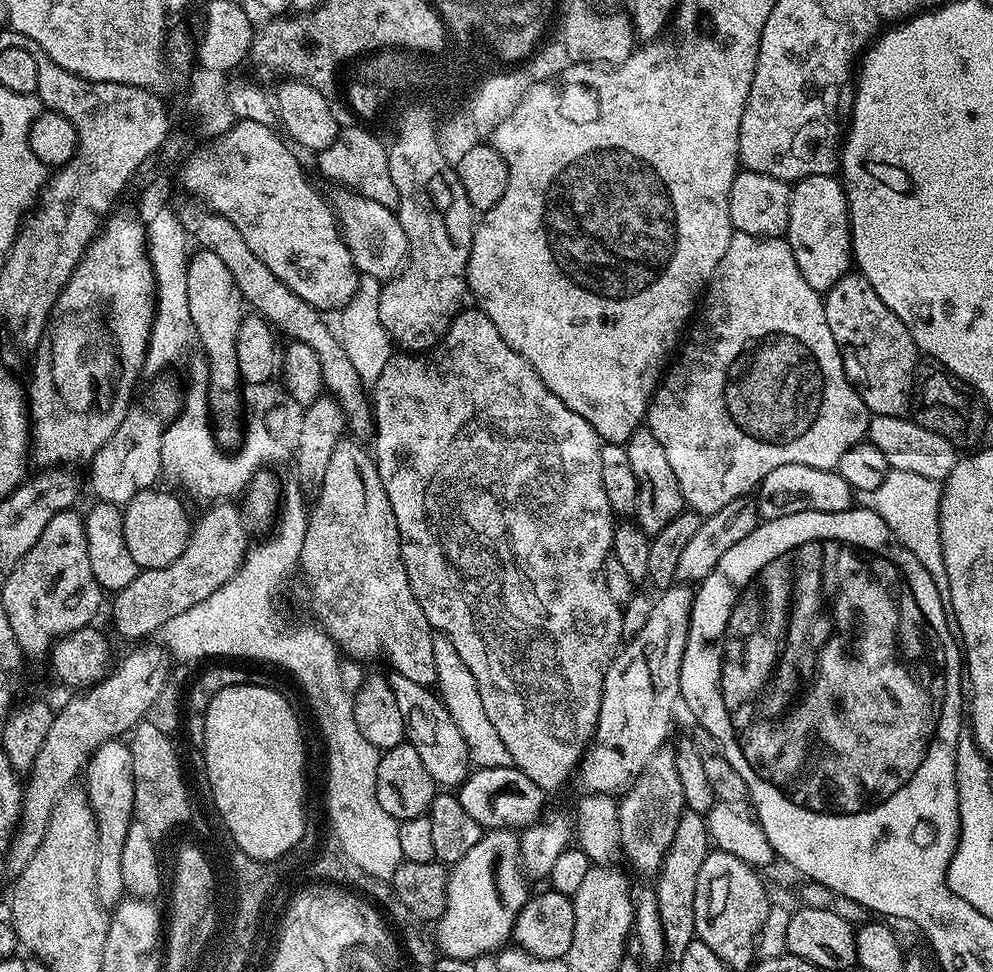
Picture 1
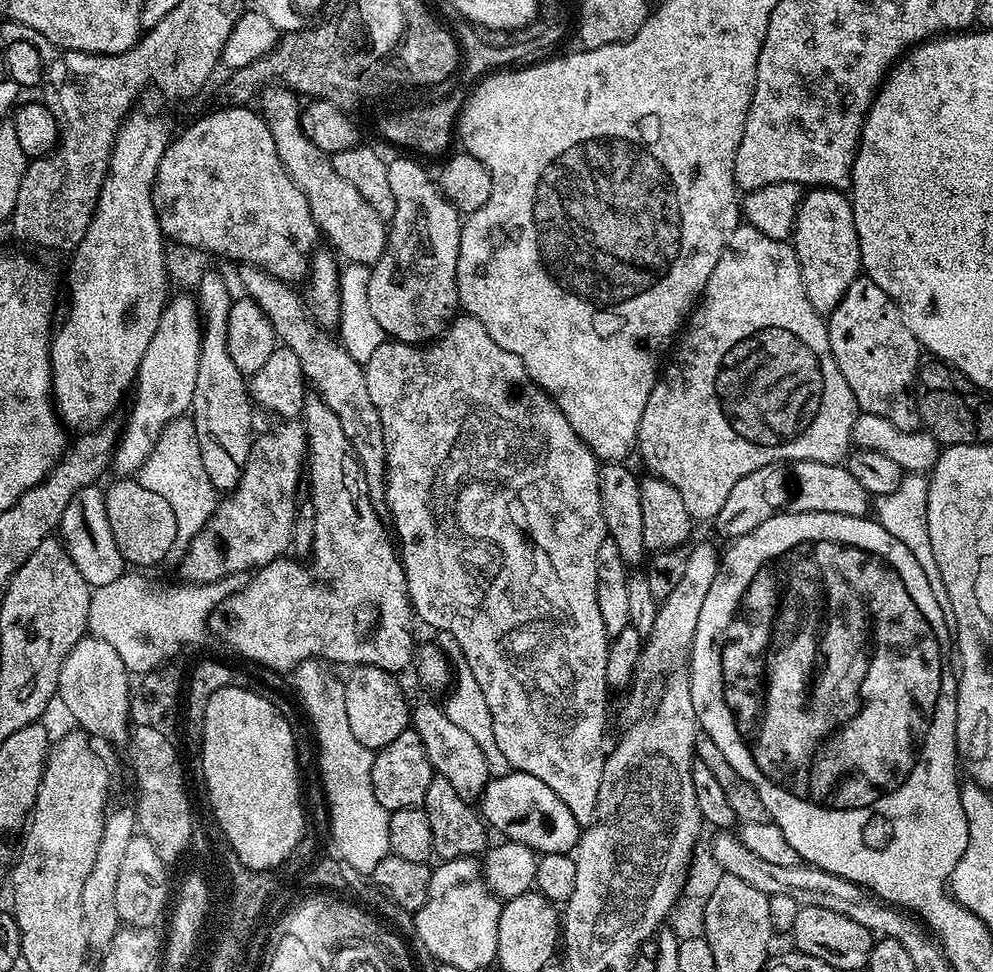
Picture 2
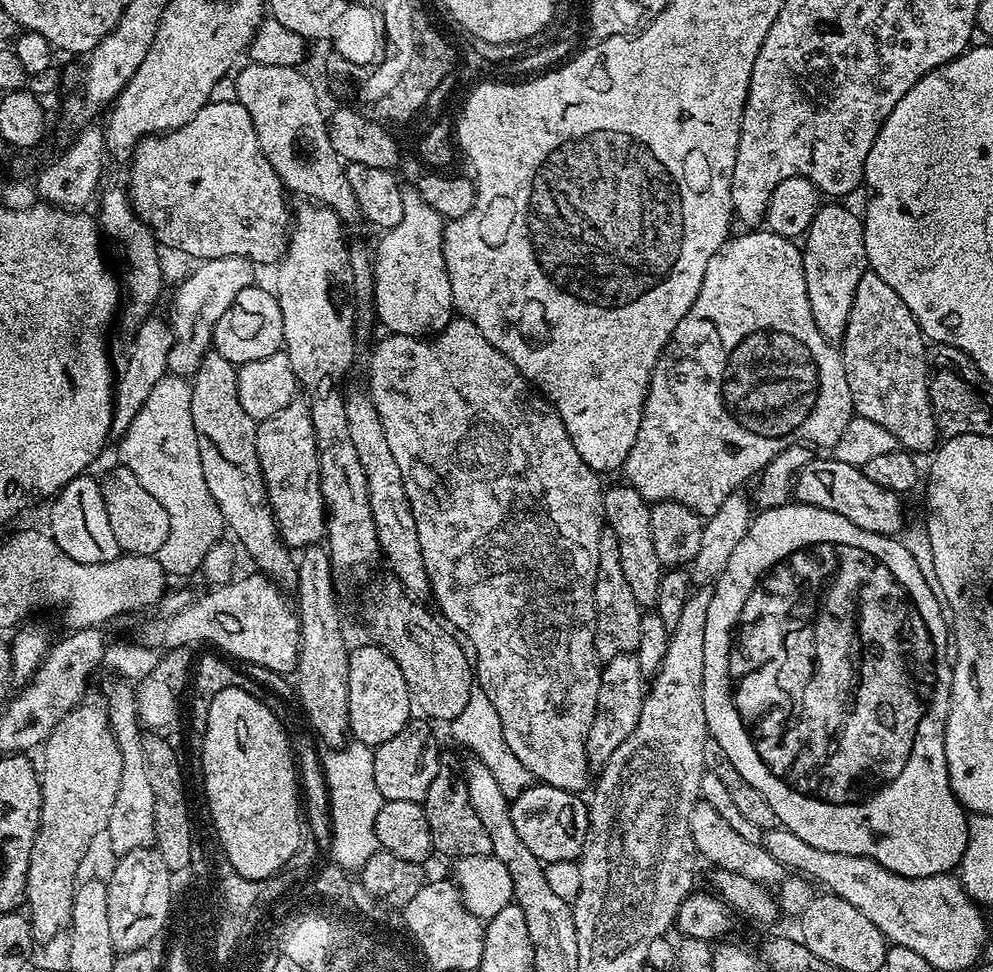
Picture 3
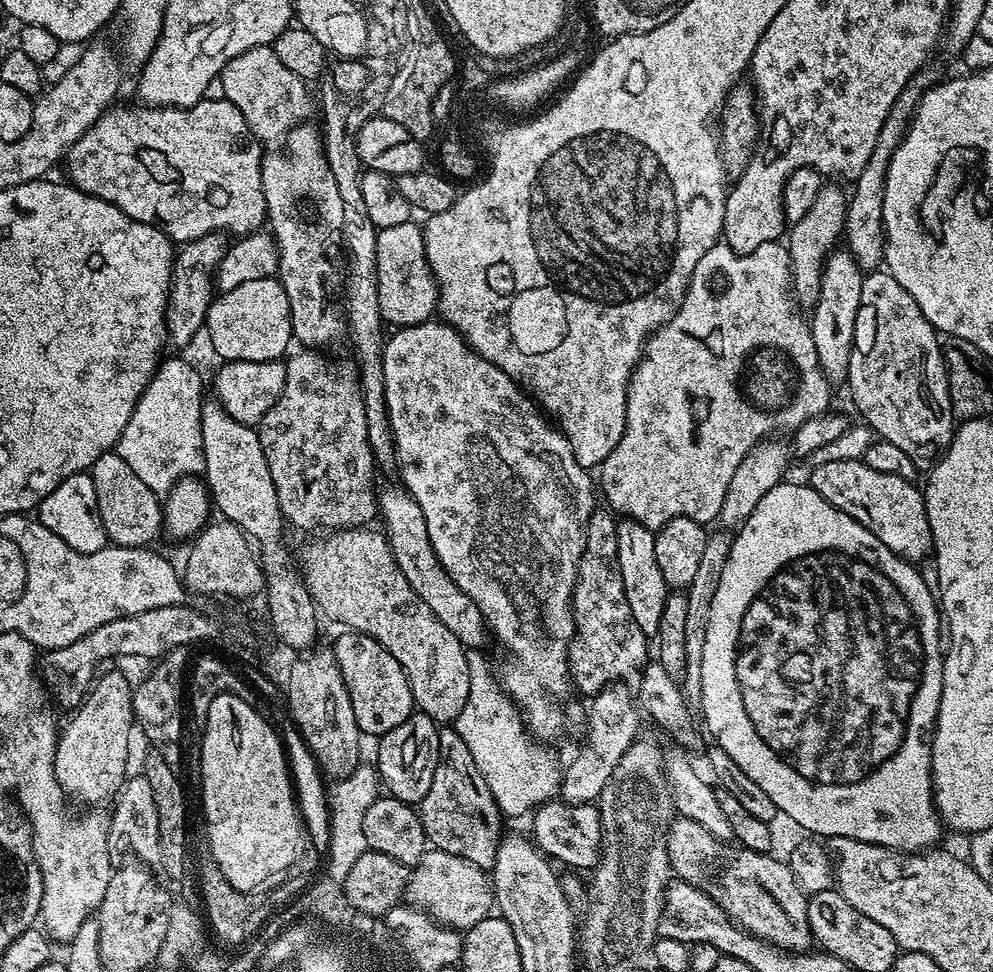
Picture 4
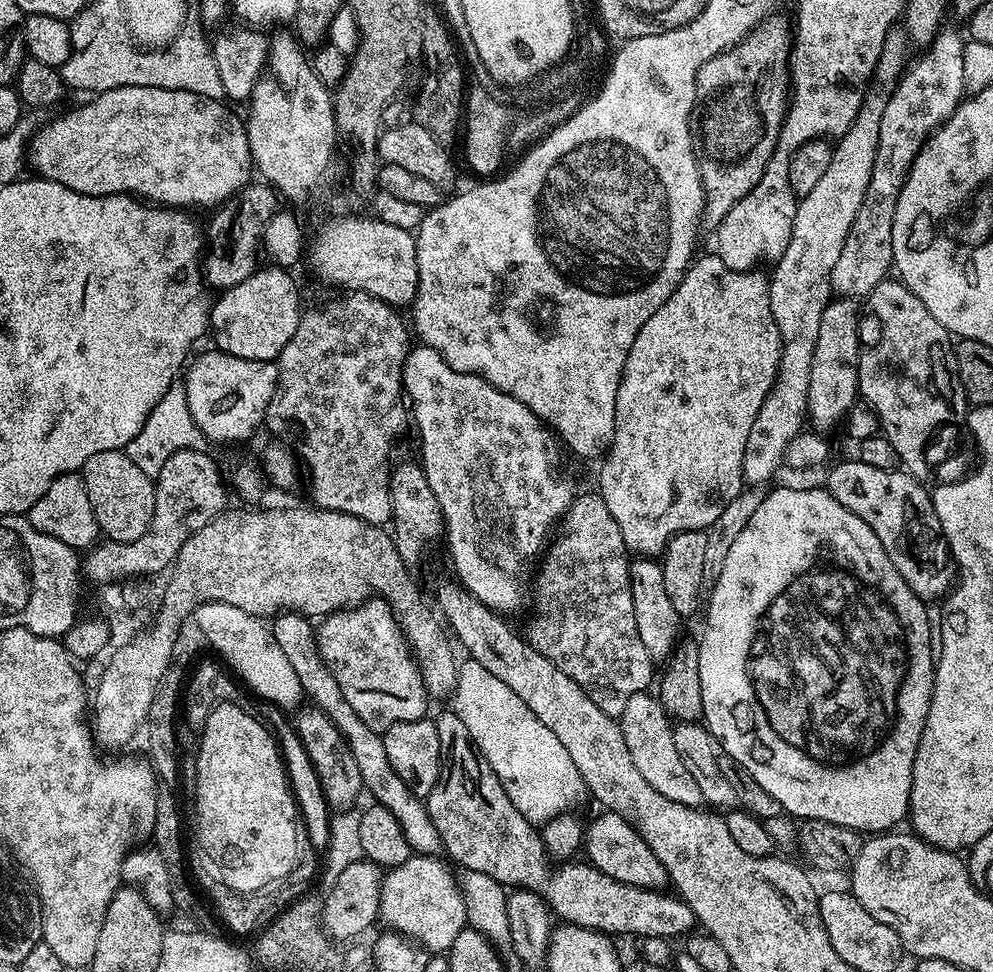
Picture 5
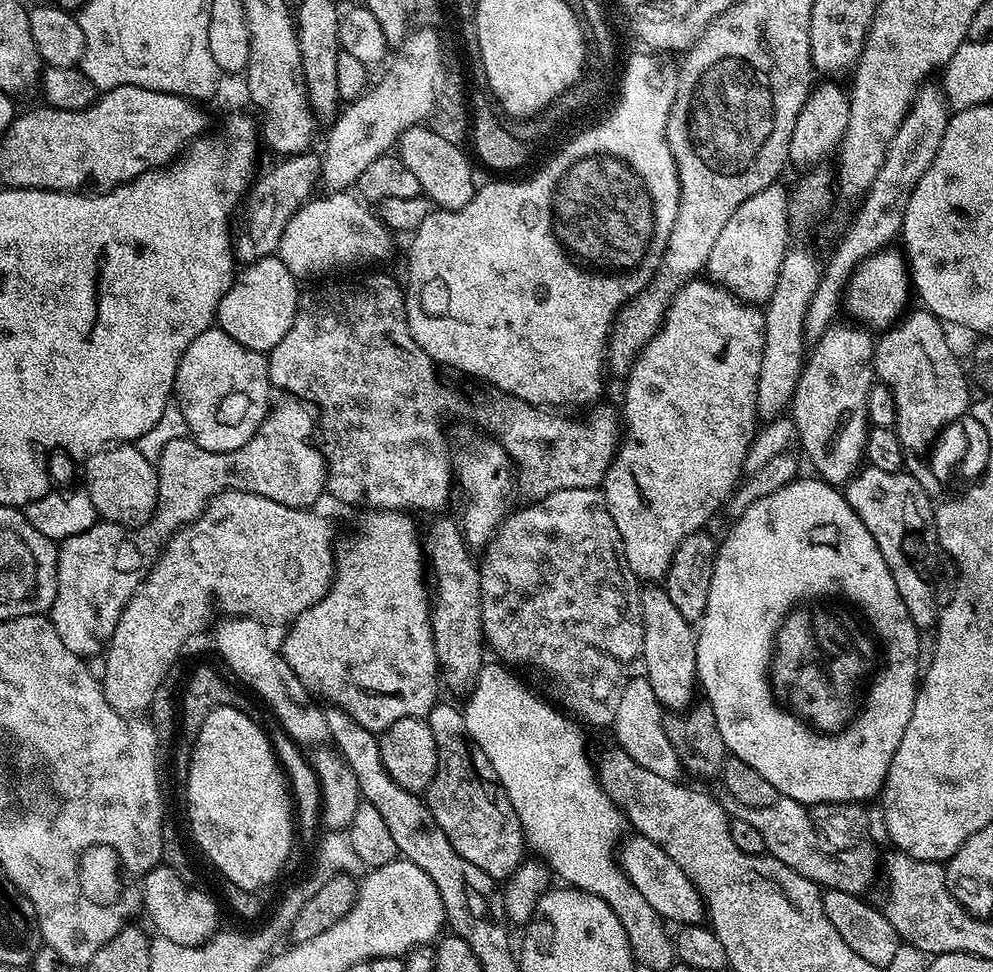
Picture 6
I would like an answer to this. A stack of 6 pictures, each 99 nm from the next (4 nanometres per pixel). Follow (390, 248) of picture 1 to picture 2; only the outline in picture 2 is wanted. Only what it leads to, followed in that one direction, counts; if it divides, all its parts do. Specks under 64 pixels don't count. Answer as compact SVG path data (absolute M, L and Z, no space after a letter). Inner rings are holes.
M272 86L263 93L263 100L262 115L268 121L274 146L278 146L278 158L282 158L282 166L286 166L290 178L294 178L298 190L306 194L310 214L323 239L325 236L333 244L331 247L341 257L345 256L343 259L347 263L377 264L388 244L386 222L378 218L374 206L370 206L370 202L366 202L366 198L362 198L362 194L358 194L350 182L345 182L334 171L329 153L318 150L318 146L314 146L312 139L306 135L302 123L301 97L290 88Z

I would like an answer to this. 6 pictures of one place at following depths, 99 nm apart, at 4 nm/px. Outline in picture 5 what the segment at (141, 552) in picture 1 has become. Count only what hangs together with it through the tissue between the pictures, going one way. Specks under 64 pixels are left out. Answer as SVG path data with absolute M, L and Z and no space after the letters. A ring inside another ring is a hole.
M102 450L89 458L82 469L86 494L90 494L90 506L94 506L94 518L98 522L101 533L108 540L116 540L119 544L134 542L134 538L142 538L152 521L154 514L155 483L130 460L124 450ZM126 472L126 486L122 486L122 476ZM126 488L126 492L124 492Z

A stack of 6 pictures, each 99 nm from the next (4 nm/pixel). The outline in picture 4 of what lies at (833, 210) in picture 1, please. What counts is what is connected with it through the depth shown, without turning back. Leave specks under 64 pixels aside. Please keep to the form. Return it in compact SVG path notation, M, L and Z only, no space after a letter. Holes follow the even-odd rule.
M847 250L833 251L824 262L824 273L818 290L818 302L810 309L810 327L814 338L814 350L818 350L818 362L826 378L836 386L848 379L850 354L854 342L854 322L860 309L860 295L865 273L860 263Z

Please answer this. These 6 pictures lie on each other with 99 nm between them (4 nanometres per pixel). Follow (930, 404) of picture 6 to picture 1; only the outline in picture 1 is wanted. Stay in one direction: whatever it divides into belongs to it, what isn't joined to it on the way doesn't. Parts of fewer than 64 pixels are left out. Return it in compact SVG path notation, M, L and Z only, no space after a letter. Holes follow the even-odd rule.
M849 270L842 278L838 278L835 286L823 293L822 299L826 310L826 322L830 325L830 334L834 334L834 342L838 342L840 347L840 356L844 360L848 380L862 398L869 413L876 408L872 416L904 416L913 407L914 385L918 380L918 375L916 376L918 349L910 330L906 330L898 314L894 314L894 310L890 310L890 306L886 306L886 302L878 298L878 294L874 294L874 286L870 286L870 282L866 282L866 278L861 276L859 271Z

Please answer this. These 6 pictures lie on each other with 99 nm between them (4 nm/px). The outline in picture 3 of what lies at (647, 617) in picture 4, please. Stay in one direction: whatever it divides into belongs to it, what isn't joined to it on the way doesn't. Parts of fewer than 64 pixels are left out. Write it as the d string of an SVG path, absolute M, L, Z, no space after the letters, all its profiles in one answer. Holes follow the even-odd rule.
M619 482L613 488L604 488L604 522L614 530L618 538L618 554L622 557L622 574L630 591L640 603L641 609L655 609L658 602L658 582L662 566L658 562L658 554L654 551L654 538L650 530L652 509L649 501L638 494L627 482Z

